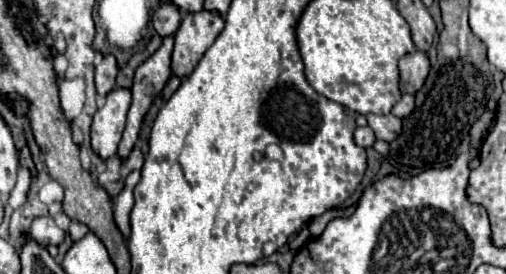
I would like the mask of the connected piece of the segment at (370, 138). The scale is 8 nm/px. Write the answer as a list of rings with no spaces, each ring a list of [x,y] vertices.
[[[356,127],[356,131],[354,131],[354,141],[356,141],[356,145],[360,145],[360,147],[372,147],[372,143],[376,141],[376,137],[374,137],[374,133],[372,133],[370,127]]]

